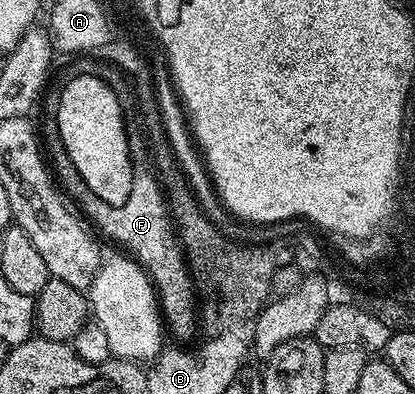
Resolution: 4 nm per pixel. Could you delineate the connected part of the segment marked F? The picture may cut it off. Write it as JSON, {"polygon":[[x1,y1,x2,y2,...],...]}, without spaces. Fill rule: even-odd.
{"polygon":[[57,121,40,123,39,130,43,135,44,149,51,159,51,169,61,189,72,198,81,213,102,235,105,233,111,241,118,242,125,249,122,251,141,265,157,291,159,309,168,333,170,330,178,338,178,343,189,344,187,342,196,336,197,330,199,334,199,299,193,275,189,273,189,263,185,261,181,243,175,233,175,223,162,183,152,174,138,174,131,188,131,196,127,196,121,206,101,203,91,192,91,188,81,185,79,172,75,172,75,164,71,164,67,148,63,148]]}

